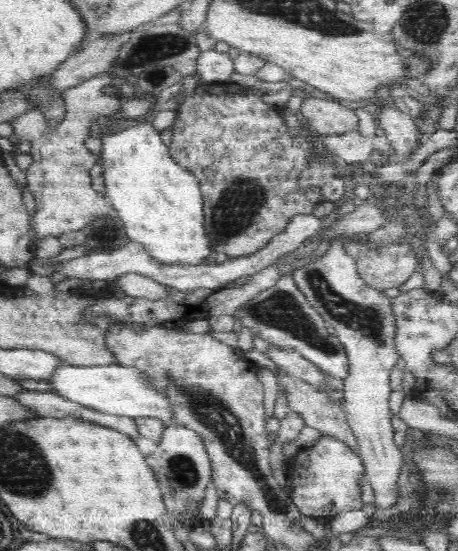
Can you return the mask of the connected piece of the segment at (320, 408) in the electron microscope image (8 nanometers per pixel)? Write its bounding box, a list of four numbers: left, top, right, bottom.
[277,368,358,453]

